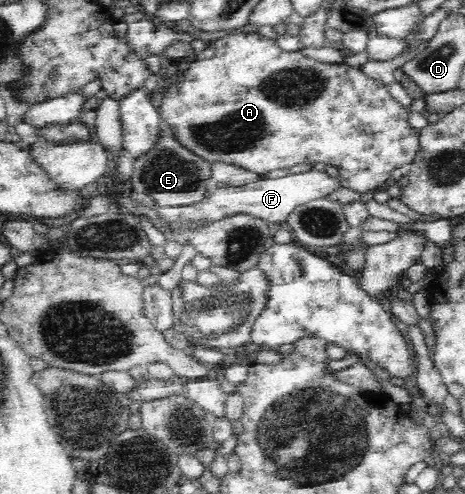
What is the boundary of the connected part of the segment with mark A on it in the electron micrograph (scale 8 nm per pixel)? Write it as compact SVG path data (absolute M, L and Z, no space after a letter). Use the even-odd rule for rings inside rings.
M235 30L213 44L216 49L212 58L197 60L189 66L184 66L177 74L177 81L163 93L160 107L158 108L160 118L171 125L179 141L187 149L195 152L208 161L223 161L226 163L242 166L243 168L256 172L258 175L267 174L271 170L285 170L299 164L325 164L335 166L340 172L340 186L351 188L367 198L376 190L386 187L391 182L391 174L395 168L401 168L405 164L411 164L420 149L420 131L409 124L409 109L393 99L389 86L385 82L374 80L363 72L361 68L354 68L345 63L319 62L309 56L302 54L300 50L286 52L282 50L273 38L261 35L257 32L243 33Z

